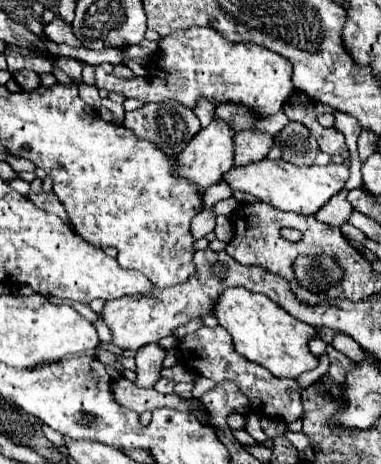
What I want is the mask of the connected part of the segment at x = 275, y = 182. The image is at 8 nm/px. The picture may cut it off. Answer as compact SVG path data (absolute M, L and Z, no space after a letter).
M264 159L258 163L244 165L244 167L234 167L228 173L224 173L220 181L226 181L232 191L250 193L250 195L258 197L260 201L274 205L276 209L314 215L322 205L328 203L328 199L332 195L342 191L342 187L348 181L348 167L336 165L336 163L328 163L324 167L318 167L318 165L298 167L298 165L286 163L282 159L280 161Z

